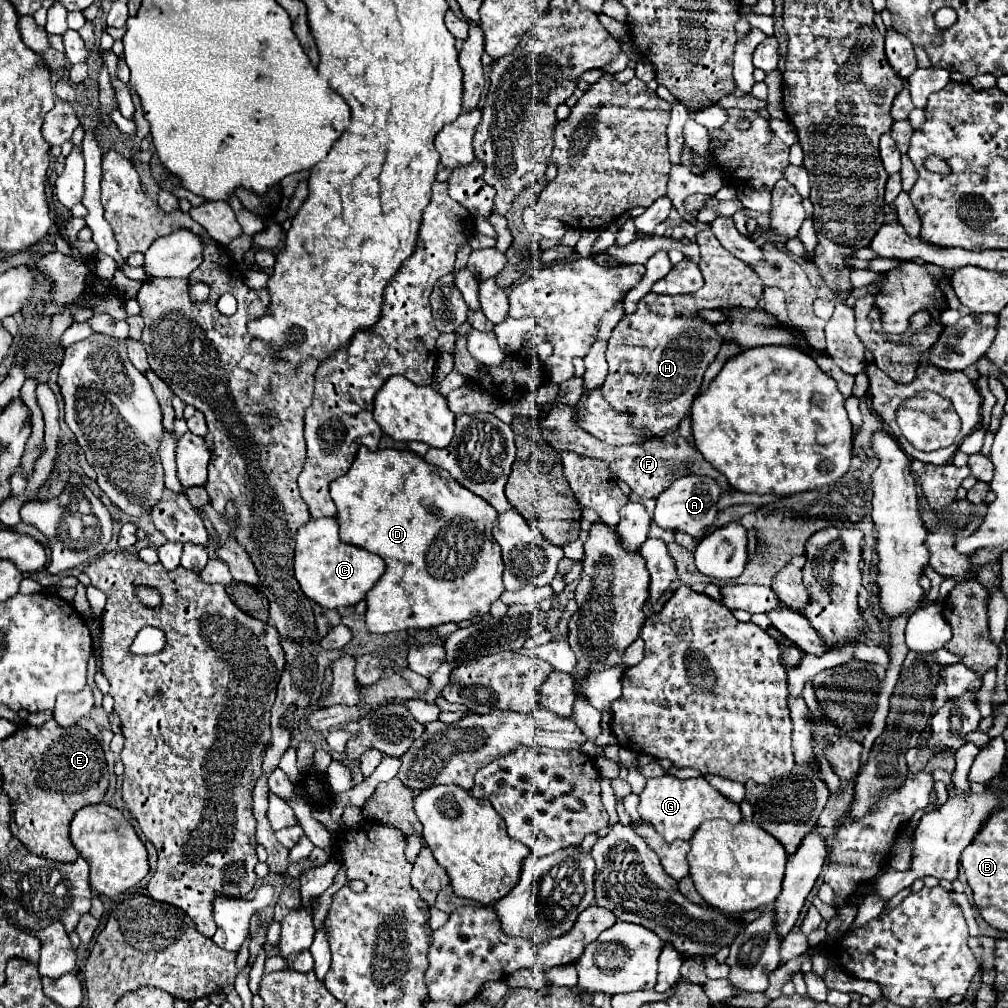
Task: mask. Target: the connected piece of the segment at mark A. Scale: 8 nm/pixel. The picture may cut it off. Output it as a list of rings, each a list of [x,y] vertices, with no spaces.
[[[701,476],[679,478],[671,484],[671,488],[667,488],[665,492],[659,494],[653,522],[665,530],[685,532],[693,538],[703,538],[707,528],[715,524],[715,516],[719,512],[717,510],[719,496],[721,496],[721,488],[711,478],[701,478]]]

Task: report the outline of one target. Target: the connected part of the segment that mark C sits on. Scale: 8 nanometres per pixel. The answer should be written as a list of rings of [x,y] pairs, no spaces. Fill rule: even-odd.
[[[335,518],[309,520],[299,528],[295,542],[295,578],[303,594],[323,608],[355,606],[365,600],[367,592],[385,572],[385,562],[379,556],[339,540]]]

